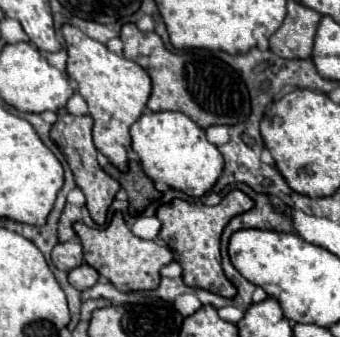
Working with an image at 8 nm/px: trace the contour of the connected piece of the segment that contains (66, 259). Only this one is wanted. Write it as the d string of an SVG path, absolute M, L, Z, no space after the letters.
M78 241L58 243L52 251L52 263L60 271L70 271L82 264L82 247Z

